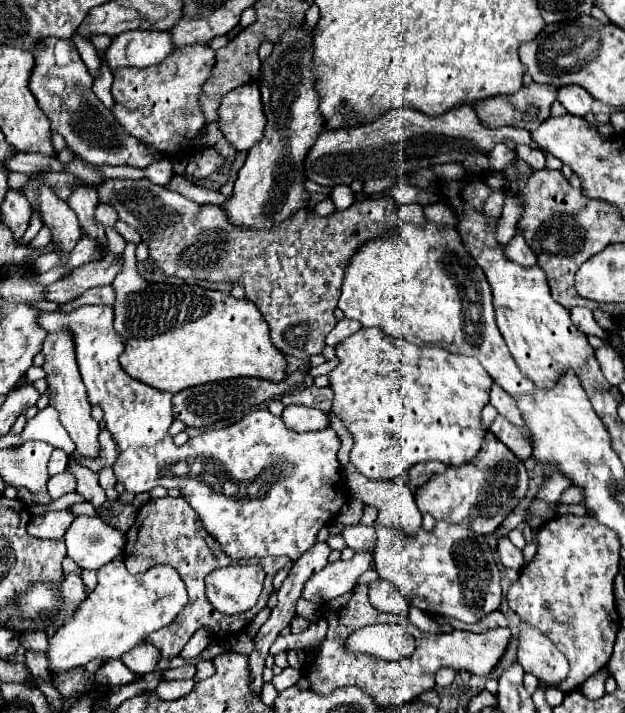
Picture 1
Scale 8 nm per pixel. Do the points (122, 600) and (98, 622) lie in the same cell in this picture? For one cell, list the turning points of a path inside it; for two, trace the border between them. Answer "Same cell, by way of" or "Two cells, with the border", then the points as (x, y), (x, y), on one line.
Same cell, by way of (112, 617)

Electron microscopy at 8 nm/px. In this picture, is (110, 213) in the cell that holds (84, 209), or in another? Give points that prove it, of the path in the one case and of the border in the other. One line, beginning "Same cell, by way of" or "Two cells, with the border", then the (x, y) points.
Two cells, with the border (99, 203), (94, 214), (94, 218), (96, 218), (96, 220), (105, 227)

